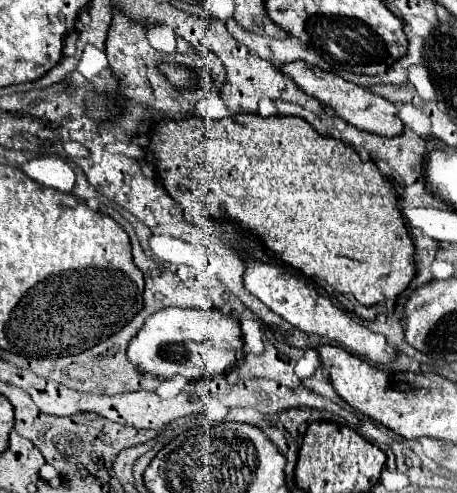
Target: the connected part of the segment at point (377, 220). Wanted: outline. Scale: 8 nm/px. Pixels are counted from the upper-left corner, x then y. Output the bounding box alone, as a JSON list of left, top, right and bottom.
[147,114,415,320]

